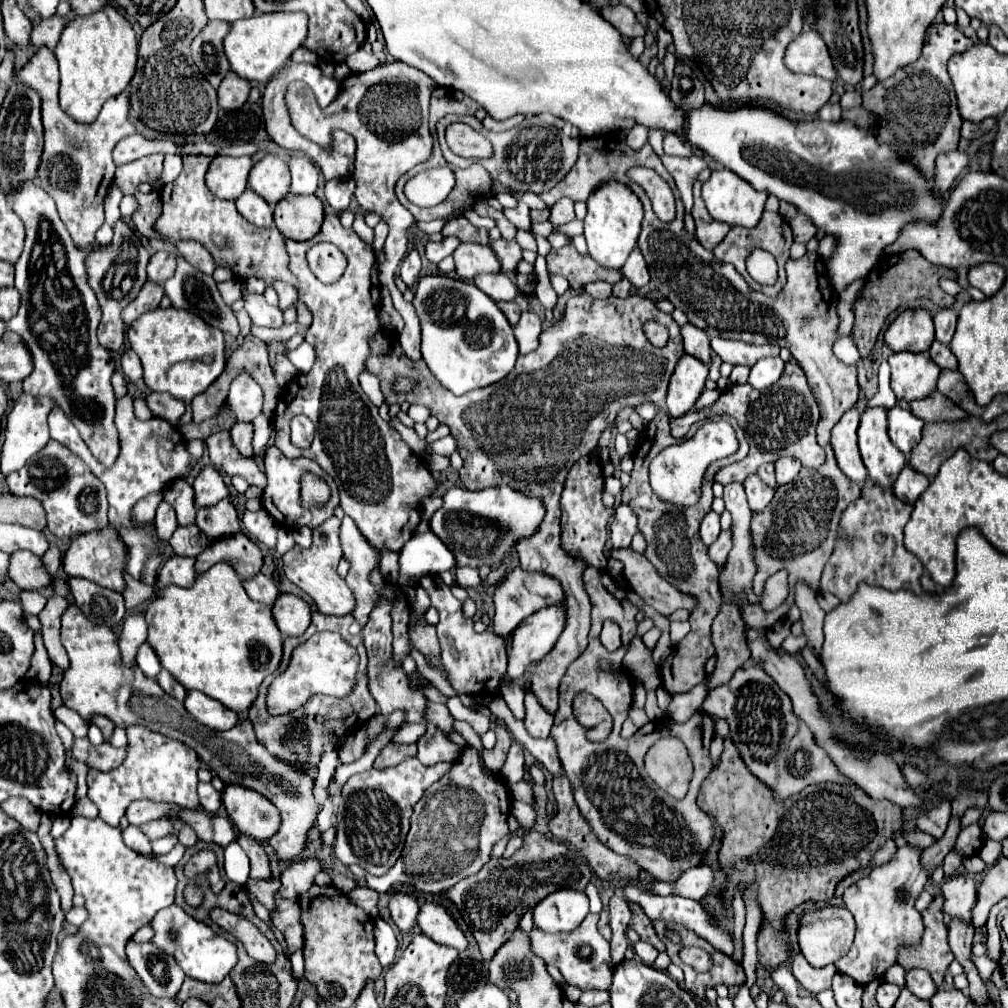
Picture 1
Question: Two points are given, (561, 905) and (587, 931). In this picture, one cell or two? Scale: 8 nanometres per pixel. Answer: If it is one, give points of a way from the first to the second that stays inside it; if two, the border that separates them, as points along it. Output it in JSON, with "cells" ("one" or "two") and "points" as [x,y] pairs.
{"cells":"two","points":[[534,928],[540,929],[540,932],[543,933],[573,932],[590,913]]}

